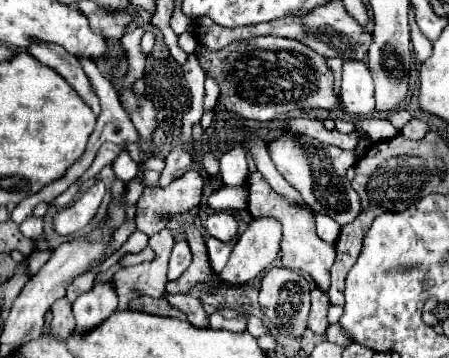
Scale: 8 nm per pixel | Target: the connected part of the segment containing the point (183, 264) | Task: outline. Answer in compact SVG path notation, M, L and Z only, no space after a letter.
M185 239L175 241L175 247L171 251L171 259L169 259L169 279L177 279L191 263L191 249L189 243Z

